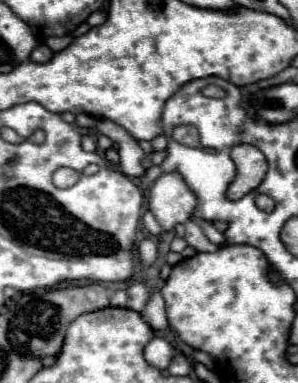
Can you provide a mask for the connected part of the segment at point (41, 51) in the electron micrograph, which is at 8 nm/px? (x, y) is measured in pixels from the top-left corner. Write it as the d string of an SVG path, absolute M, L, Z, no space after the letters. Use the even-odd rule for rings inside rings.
M40 44L32 54L30 54L30 60L32 62L38 62L38 64L44 64L52 58L52 50L46 46L46 44Z

